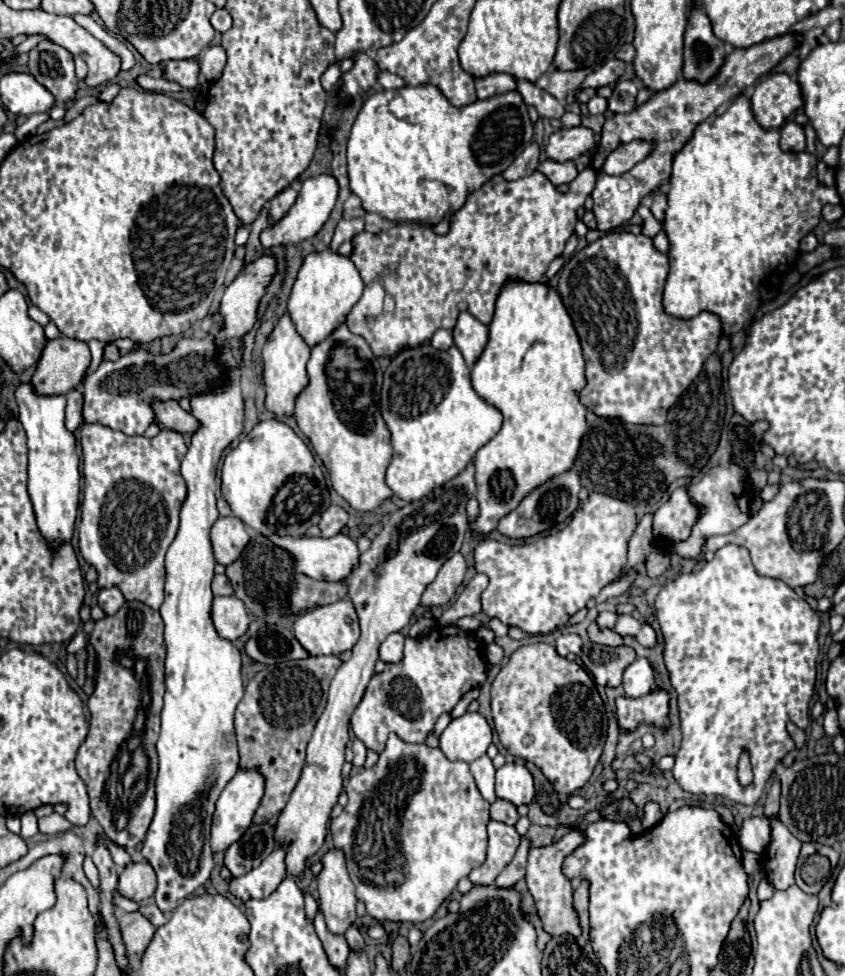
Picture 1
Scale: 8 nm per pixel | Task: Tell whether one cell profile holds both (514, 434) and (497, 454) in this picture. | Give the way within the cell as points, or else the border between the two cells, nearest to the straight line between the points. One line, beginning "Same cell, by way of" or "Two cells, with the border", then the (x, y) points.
Same cell, by way of (495, 453)

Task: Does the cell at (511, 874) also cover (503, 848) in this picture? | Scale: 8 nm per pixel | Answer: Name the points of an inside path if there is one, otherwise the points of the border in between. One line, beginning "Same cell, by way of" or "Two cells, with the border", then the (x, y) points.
Two cells, with the border (494, 884), (499, 873), (513, 860), (522, 836)

